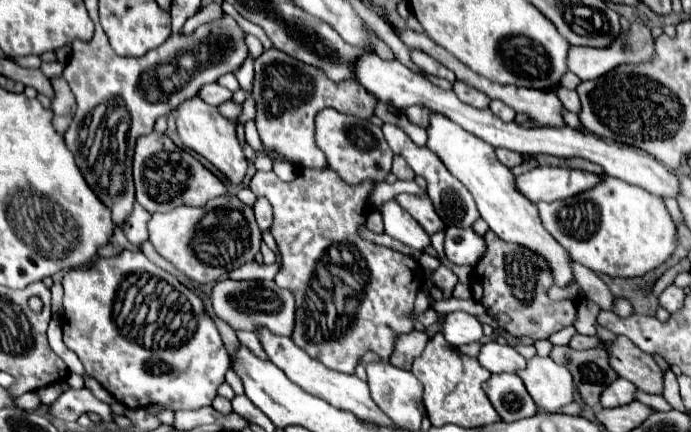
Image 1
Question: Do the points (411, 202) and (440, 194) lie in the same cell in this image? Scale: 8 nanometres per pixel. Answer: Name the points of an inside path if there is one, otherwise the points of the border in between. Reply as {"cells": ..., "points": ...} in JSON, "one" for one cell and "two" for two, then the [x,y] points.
{"cells":"two","points":[[426,193],[435,207],[435,212],[446,224],[446,227]]}

